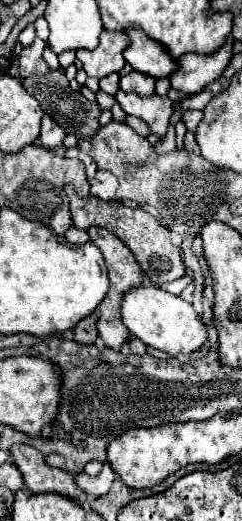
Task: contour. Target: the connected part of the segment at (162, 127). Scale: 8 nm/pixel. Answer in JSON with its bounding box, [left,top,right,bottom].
[115,89,173,137]

